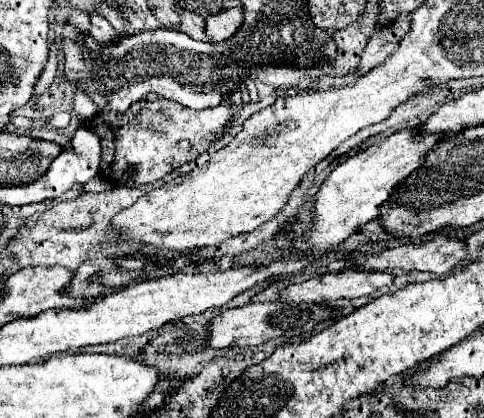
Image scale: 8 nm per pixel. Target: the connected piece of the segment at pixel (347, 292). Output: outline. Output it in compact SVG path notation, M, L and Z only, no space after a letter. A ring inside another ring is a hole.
M339 271L315 275L299 285L291 283L279 291L279 301L323 303L335 299L353 299L377 293L393 283L393 275L377 271Z

